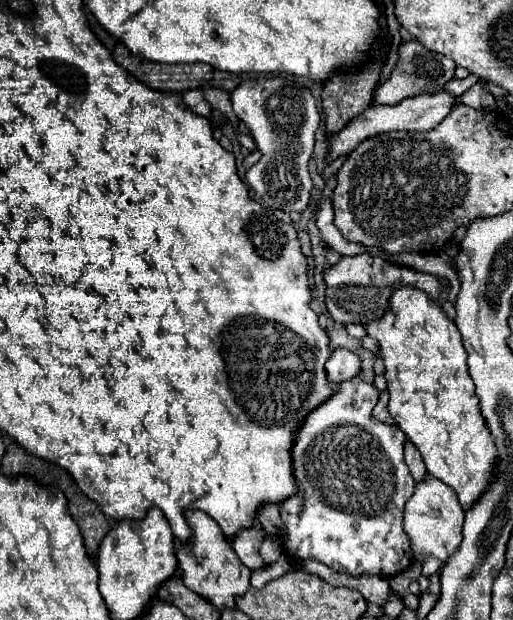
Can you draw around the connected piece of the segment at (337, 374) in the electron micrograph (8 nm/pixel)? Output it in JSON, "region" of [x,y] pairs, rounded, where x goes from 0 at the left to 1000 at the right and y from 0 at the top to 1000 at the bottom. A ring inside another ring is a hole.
{"region":[[[671,561],[647,565],[643,577],[635,581],[635,603],[647,619],[663,619],[667,613],[682,613],[702,600],[702,577]]]}

